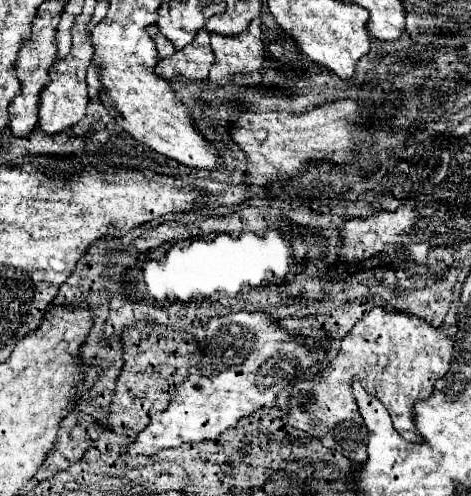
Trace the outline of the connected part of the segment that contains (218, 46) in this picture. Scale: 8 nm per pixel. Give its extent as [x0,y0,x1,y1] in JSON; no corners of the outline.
[209,18,263,80]

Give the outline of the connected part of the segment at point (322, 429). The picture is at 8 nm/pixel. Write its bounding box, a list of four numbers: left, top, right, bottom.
[289,308,453,466]

